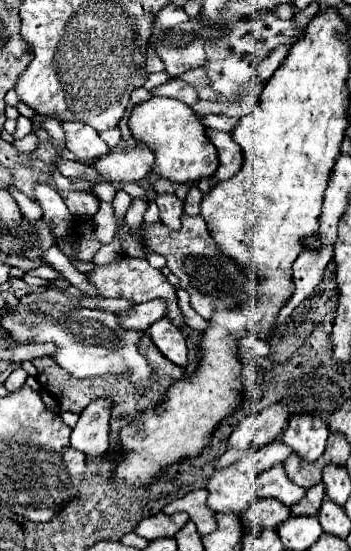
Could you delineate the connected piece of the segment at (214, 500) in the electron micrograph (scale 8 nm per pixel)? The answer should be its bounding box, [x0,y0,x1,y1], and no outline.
[207,464,257,514]

